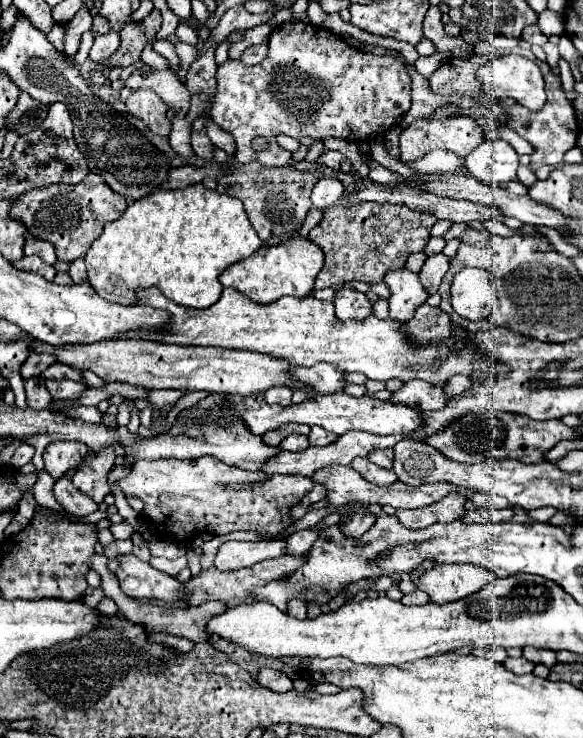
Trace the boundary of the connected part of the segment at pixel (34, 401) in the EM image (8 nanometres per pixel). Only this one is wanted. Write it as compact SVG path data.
M31 377L25 381L25 391L27 391L27 405L33 409L47 409L53 397L45 389L45 383L41 377Z

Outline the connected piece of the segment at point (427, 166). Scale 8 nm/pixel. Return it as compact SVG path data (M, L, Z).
M437 149L431 151L429 155L425 155L425 159L419 159L419 163L409 163L409 167L421 171L421 173L455 173L459 167L463 165L463 159L457 159L457 155L453 155L451 151L445 149Z

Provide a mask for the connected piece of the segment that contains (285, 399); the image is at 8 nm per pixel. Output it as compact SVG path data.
M279 385L279 387L265 391L265 401L277 403L277 405L291 405L291 395L293 395L293 391L289 391L289 387Z

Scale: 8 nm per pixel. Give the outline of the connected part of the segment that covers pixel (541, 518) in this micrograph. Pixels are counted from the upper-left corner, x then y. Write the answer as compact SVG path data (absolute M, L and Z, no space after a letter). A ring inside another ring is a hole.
M541 507L530 512L530 516L534 521L540 523L549 522L550 518L557 513L557 510L553 507Z

